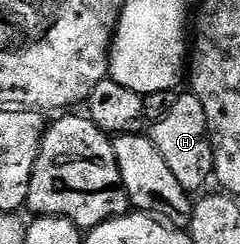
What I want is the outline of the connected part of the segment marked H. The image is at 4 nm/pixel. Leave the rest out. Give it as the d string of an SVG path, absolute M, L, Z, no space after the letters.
M189 92L178 94L176 104L168 108L168 112L159 122L149 127L148 136L160 148L160 156L172 168L176 180L187 192L201 191L206 181L211 181L214 173L214 153L208 136L208 116L204 116L204 104L196 100L196 96Z

